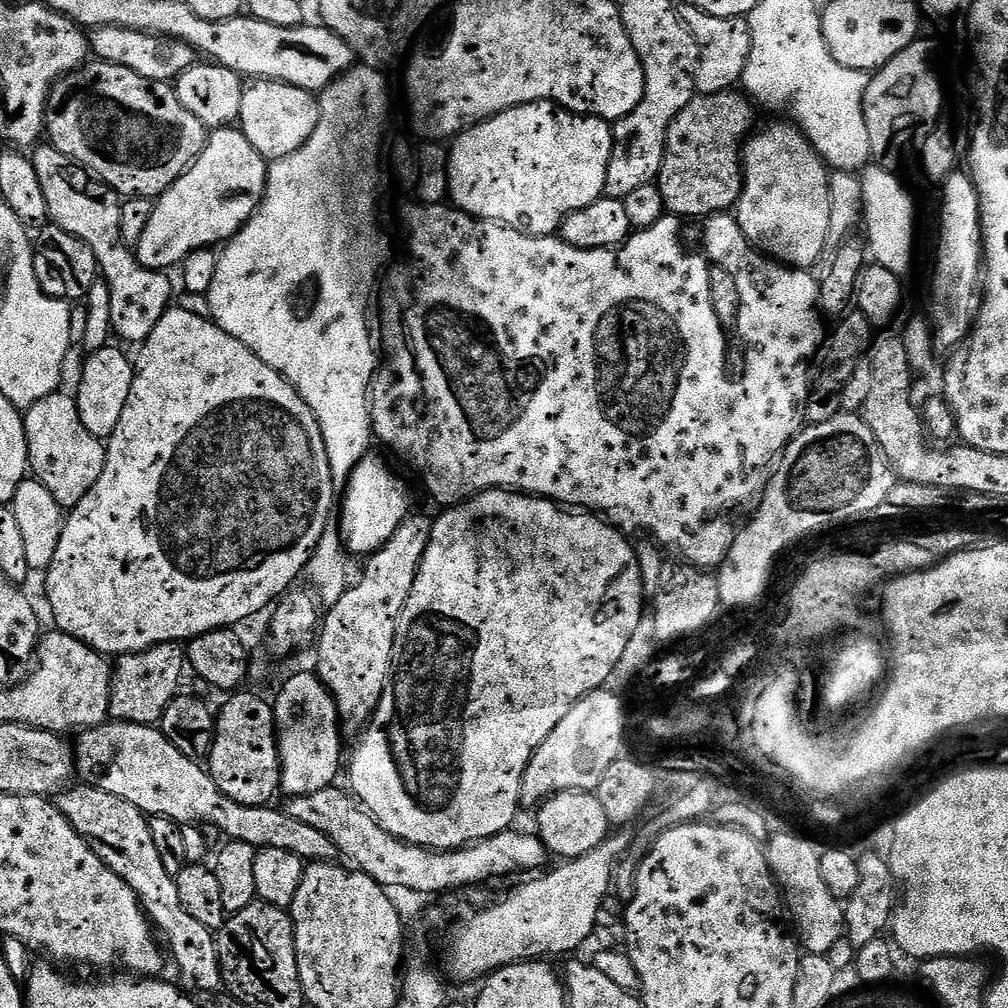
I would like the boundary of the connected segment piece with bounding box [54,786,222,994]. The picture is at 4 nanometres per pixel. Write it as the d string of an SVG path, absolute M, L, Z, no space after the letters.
M69 786L55 797L54 803L57 810L67 818L70 826L74 826L74 830L88 843L90 850L94 850L94 854L98 854L98 858L102 862L106 862L106 866L110 866L110 870L114 870L114 874L118 874L118 878L122 878L122 882L126 882L126 886L130 886L130 890L134 890L134 894L140 899L140 906L144 910L145 916L154 925L155 931L163 939L164 936L168 939L169 949L167 948L167 951L170 956L170 951L172 951L172 956L176 959L176 968L180 971L179 987L189 994L197 994L196 992L219 993L216 991L221 991L222 981L213 929L202 926L202 922L198 922L196 919L190 918L190 914L186 914L186 906L182 906L182 898L178 898L176 877L166 874L166 866L162 866L162 858L158 858L158 850L154 847L154 837L151 836L148 825L149 817L145 816L142 810L138 810L138 806L126 802L126 798L118 798L118 794L106 794L106 790L91 786L76 787Z

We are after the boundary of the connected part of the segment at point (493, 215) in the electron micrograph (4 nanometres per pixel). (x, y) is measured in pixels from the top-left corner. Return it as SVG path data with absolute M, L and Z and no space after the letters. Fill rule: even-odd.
M539 100L537 104L523 104L483 120L460 133L451 144L448 186L451 203L459 211L475 216L477 220L507 224L527 236L556 236L568 216L605 195L614 147L614 128L599 116L581 116L553 104L551 100Z

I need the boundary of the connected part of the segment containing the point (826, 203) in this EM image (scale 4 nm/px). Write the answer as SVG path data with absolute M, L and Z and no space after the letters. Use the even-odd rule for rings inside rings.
M787 123L772 124L747 141L742 154L744 193L734 215L753 248L789 268L808 270L829 247L830 168L795 123Z

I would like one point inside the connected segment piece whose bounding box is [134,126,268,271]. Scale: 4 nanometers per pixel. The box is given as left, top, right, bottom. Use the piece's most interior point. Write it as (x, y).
(208, 204)

